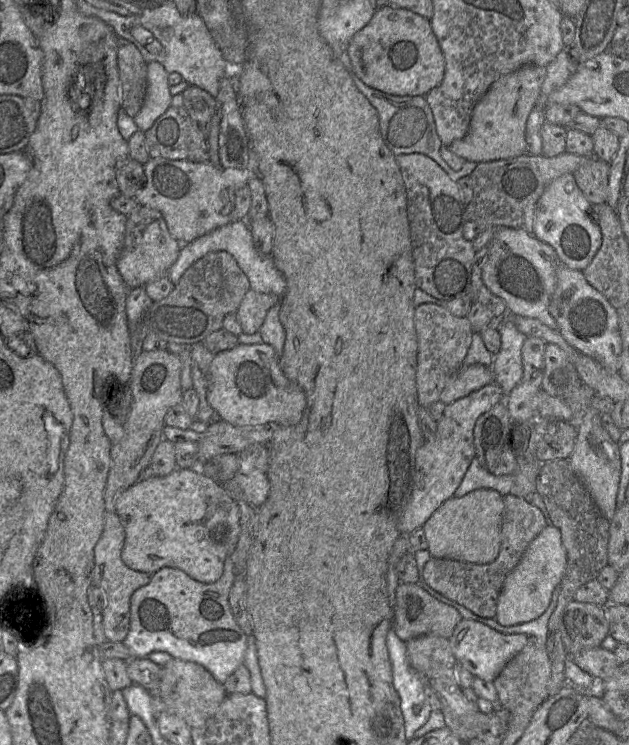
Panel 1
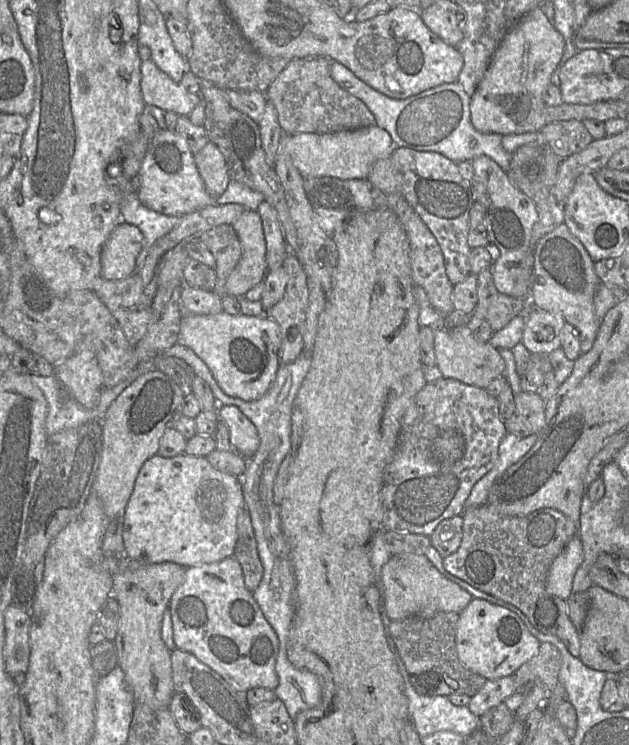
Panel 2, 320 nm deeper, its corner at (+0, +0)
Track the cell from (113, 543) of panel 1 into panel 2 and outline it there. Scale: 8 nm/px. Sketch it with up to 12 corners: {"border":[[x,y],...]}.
{"border":[[129,561],[112,573],[113,643],[135,702],[175,694],[162,635],[186,567]]}

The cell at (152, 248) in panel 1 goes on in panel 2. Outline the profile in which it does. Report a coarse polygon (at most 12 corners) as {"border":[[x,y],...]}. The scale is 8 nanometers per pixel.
{"border":[[120,222],[101,253],[102,277],[133,275],[144,237]]}

